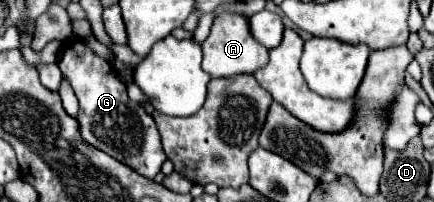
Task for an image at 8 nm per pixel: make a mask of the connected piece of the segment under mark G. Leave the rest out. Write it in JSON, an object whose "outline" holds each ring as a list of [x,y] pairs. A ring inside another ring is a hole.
{"outline":[[[71,38],[63,46],[63,54],[57,60],[63,76],[69,80],[77,100],[79,100],[79,130],[87,144],[103,150],[105,154],[121,160],[123,164],[135,168],[147,178],[155,178],[161,164],[167,160],[161,148],[161,136],[151,114],[143,106],[131,102],[127,96],[127,86],[121,82],[119,72],[101,56],[97,56],[81,38]]]}

